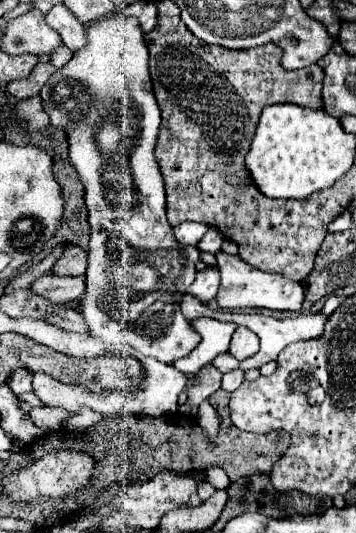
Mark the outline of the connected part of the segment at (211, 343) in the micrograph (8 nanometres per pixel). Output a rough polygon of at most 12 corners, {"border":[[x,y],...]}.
{"border":[[193,320],[201,344],[173,364],[195,374],[227,352],[237,324]]}

